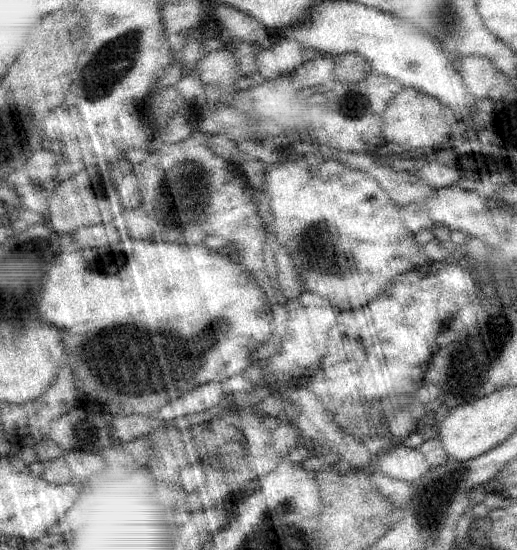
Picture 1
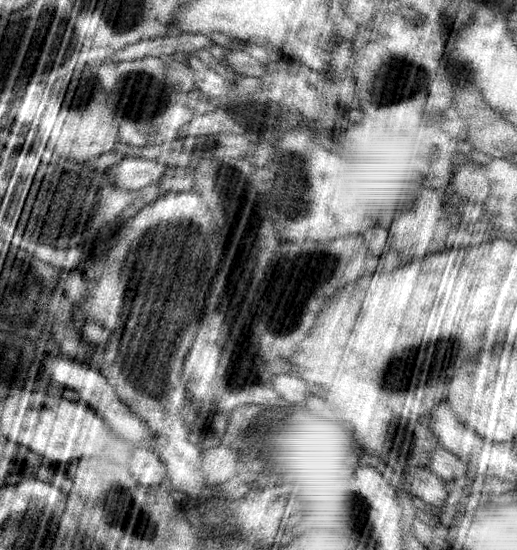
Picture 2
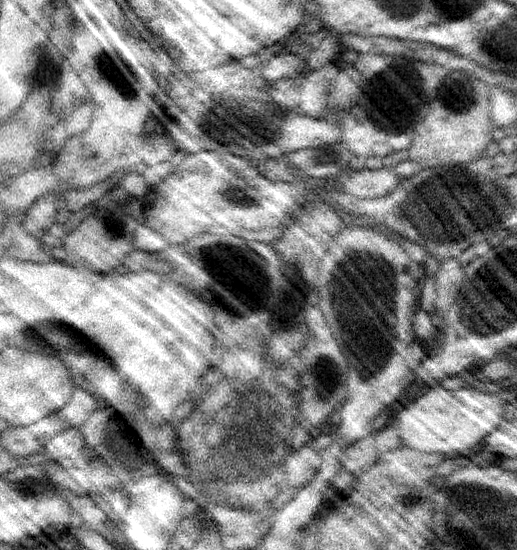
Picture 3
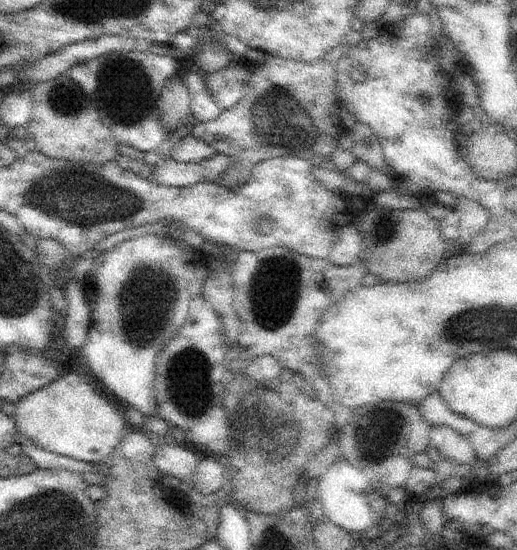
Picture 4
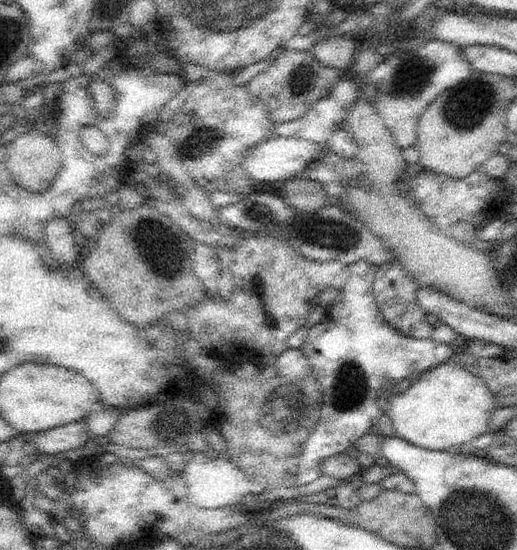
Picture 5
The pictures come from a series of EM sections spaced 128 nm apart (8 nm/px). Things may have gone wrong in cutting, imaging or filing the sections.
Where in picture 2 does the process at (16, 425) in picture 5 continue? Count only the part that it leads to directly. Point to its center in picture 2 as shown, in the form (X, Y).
(494, 397)

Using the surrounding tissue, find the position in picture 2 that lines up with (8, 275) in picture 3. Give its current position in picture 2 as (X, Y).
(500, 262)

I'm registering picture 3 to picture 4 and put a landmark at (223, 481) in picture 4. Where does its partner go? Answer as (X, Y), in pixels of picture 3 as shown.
(298, 482)

